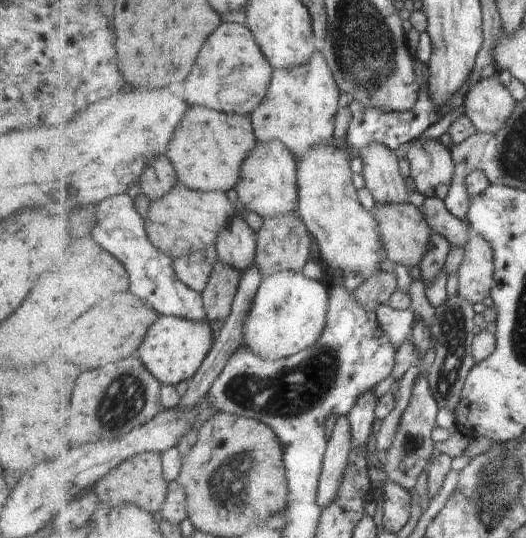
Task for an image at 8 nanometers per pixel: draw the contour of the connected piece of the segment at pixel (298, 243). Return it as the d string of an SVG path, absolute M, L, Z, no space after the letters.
M291 212L285 215L263 219L262 226L258 229L258 250L256 263L264 271L265 278L275 275L275 272L284 270L297 270L301 272L303 267L311 259L313 249L313 235L307 224L298 213Z

